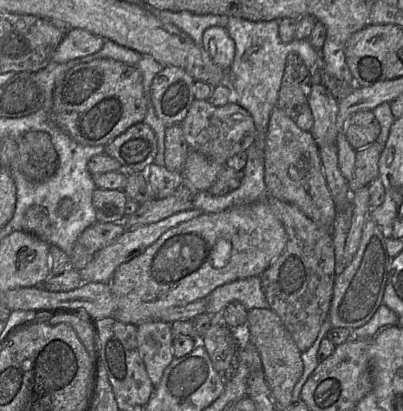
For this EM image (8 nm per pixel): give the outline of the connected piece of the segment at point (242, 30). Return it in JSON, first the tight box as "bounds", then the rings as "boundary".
{"bounds":[226,17,321,135],"boundary":[[[228,17],[226,30],[235,42],[235,56],[230,68],[233,100],[253,117],[258,135],[266,135],[272,110],[278,102],[279,90],[289,55],[299,56],[309,70],[320,65],[321,50],[315,49],[308,39],[294,39],[284,43],[279,37],[279,21],[250,21]]]}

